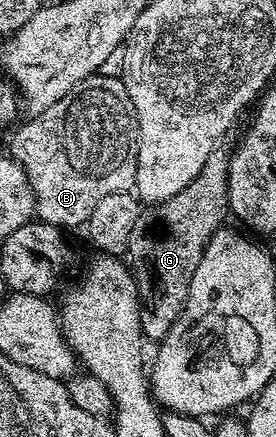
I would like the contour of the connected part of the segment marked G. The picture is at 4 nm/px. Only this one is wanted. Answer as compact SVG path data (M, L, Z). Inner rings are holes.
M221 143L214 151L210 151L206 163L202 163L202 171L198 171L198 175L194 175L194 179L190 179L190 183L186 183L186 187L182 187L178 195L170 195L170 199L141 208L138 223L134 223L134 231L130 231L126 257L130 262L132 275L136 278L145 338L163 339L170 331L170 327L174 327L178 315L184 310L190 283L194 279L194 271L198 271L198 263L202 259L206 243L215 235L216 230L221 228L223 221L220 220L226 215L229 216L228 172L232 154L229 146L226 146L227 144Z

